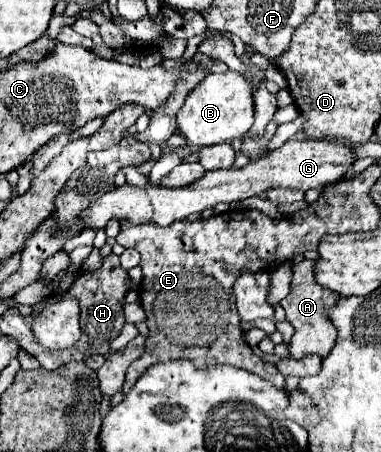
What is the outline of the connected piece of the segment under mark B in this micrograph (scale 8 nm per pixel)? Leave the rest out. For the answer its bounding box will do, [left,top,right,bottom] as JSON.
[177,65,265,147]

